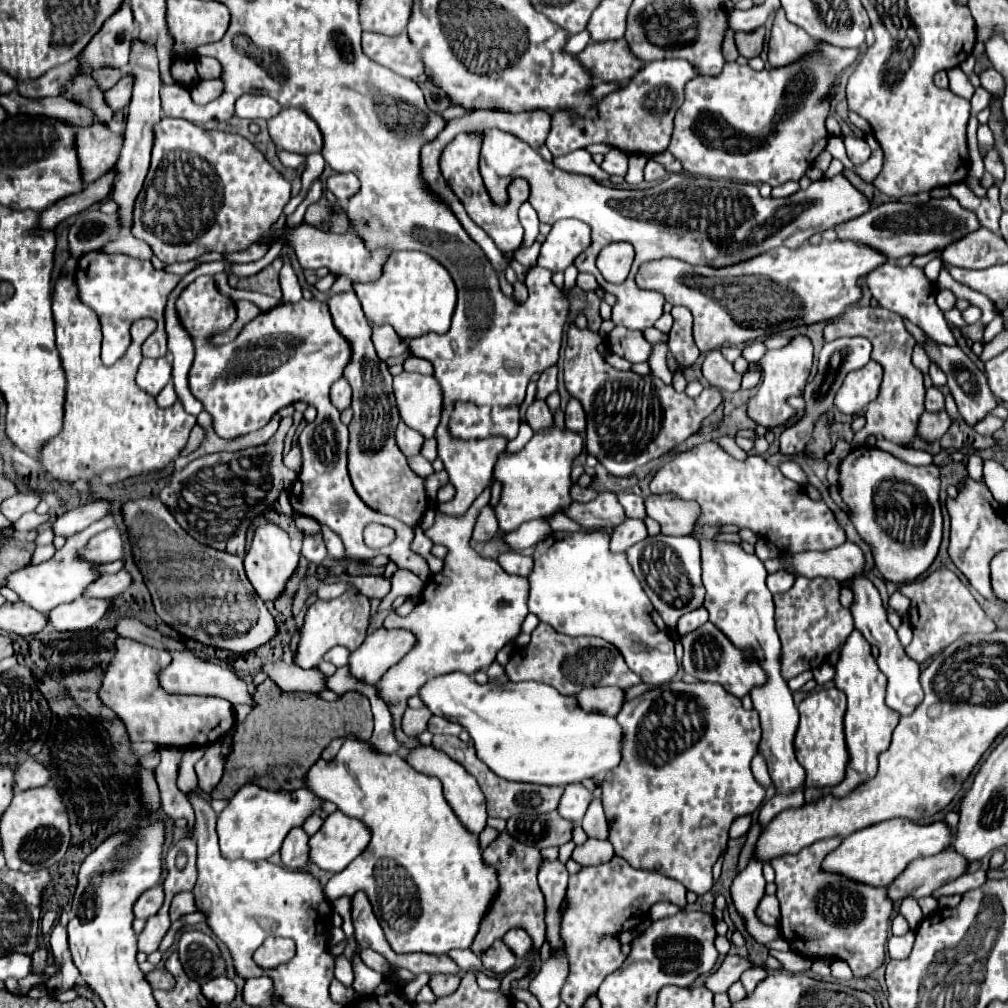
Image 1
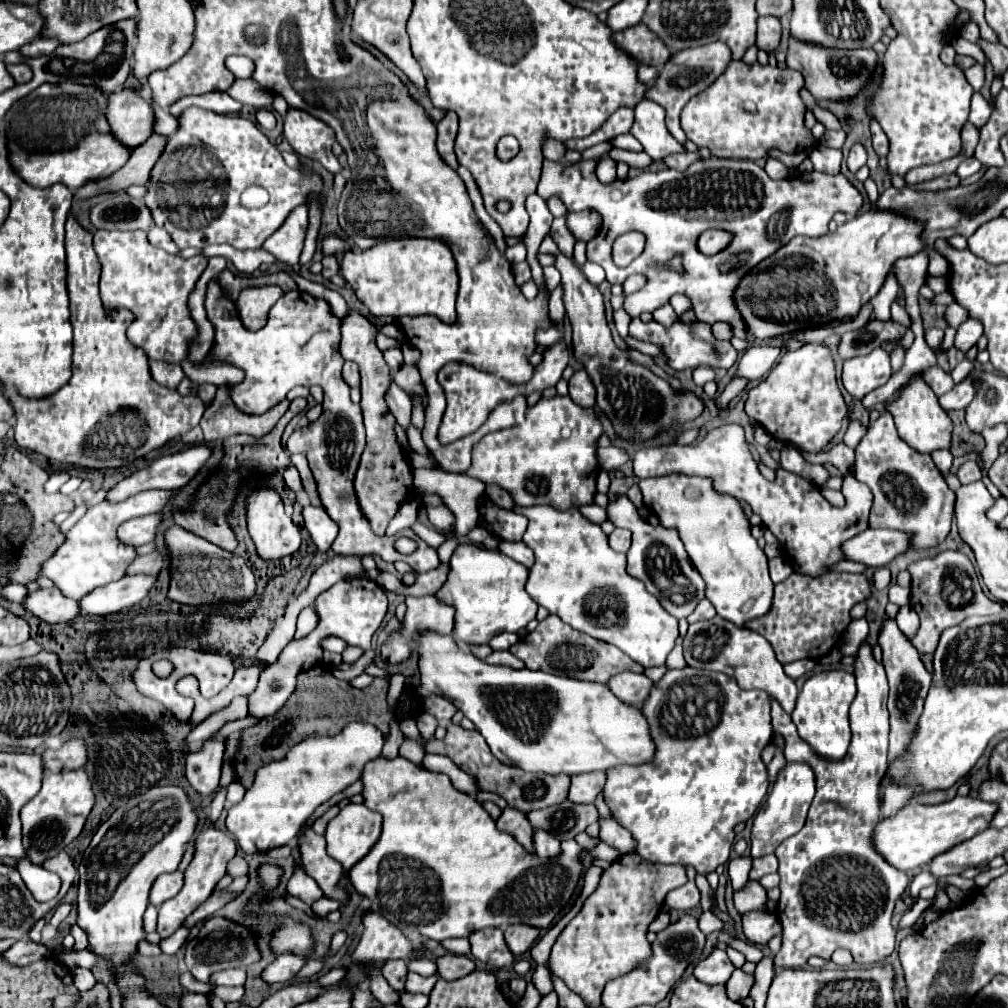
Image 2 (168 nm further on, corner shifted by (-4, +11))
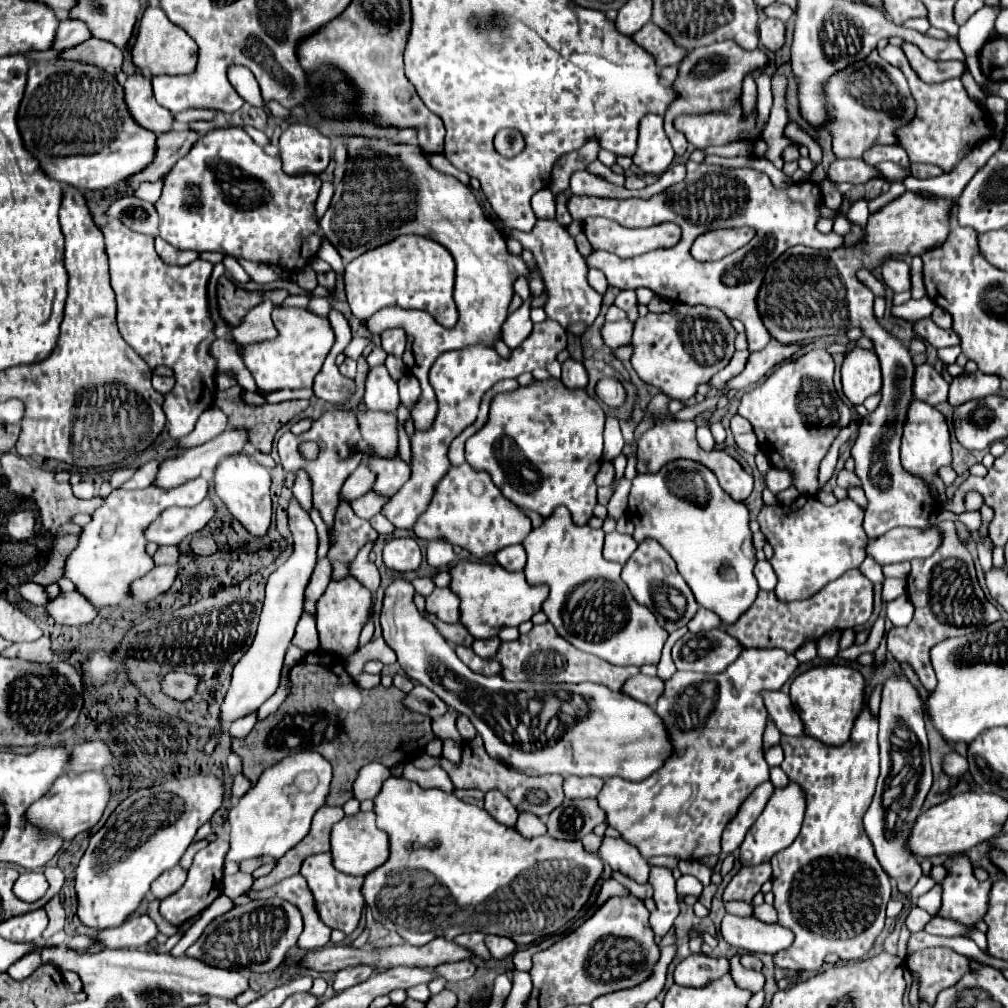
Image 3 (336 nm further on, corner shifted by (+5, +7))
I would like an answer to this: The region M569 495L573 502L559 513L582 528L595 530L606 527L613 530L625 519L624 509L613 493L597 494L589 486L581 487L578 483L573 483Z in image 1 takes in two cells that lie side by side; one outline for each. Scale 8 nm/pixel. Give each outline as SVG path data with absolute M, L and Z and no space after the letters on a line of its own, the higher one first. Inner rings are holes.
M573 483L570 488L569 495L573 502L587 503L588 501L592 501L592 499L596 499L599 494L589 486L581 487L578 483Z
M604 493L597 495L596 499L587 503L571 502L559 513L563 513L580 527L595 530L613 528L619 525L624 519L624 509L620 505L617 495Z

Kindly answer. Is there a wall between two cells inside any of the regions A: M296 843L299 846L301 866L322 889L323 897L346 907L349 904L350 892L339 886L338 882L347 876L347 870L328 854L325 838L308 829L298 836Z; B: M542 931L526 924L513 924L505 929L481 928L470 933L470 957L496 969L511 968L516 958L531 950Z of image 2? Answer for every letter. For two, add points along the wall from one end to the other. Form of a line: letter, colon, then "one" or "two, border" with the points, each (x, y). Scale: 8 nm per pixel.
A: one
B: two, border (503, 929), (503, 941), (515, 958)

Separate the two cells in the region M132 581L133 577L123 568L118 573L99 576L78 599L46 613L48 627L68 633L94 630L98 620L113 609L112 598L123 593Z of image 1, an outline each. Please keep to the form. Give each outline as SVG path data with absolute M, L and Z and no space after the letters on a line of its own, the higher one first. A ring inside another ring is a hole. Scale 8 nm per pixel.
M122 568L118 573L99 576L97 581L88 585L81 596L87 597L87 599L112 599L123 593L132 584L132 581L133 577L130 573Z
M78 597L70 603L58 605L46 613L47 625L58 632L83 632L95 629L101 617L113 609L112 599Z

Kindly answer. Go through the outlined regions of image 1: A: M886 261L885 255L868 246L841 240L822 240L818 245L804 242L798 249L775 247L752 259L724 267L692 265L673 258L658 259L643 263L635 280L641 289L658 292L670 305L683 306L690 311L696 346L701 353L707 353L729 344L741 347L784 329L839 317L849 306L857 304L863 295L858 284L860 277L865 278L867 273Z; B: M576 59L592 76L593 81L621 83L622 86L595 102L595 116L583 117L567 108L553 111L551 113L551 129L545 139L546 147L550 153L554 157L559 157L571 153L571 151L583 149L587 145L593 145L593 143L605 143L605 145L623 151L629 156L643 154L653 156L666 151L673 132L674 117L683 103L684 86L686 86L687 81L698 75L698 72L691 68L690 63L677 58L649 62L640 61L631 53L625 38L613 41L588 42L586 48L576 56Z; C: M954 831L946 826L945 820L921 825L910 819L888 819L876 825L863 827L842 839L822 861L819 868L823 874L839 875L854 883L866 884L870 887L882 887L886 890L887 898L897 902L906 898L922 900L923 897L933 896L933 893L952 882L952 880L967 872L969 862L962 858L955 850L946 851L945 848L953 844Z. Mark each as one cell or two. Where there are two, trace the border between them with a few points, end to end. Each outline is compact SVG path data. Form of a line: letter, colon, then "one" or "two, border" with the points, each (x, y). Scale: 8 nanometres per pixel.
A: one
B: two, border (643, 62), (640, 68), (628, 80), (621, 83)
C: two, border (944, 850), (912, 860), (885, 888)

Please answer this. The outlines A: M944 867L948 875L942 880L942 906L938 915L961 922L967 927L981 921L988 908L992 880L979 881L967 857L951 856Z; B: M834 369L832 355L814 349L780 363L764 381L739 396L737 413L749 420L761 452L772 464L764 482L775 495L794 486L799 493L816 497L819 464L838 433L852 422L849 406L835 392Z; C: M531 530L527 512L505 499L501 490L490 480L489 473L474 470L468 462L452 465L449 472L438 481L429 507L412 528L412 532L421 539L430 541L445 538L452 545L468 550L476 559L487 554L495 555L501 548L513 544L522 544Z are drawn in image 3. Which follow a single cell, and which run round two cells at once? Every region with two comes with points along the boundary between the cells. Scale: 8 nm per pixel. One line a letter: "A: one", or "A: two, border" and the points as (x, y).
A: one
B: two, border (772, 466), (788, 467), (794, 474), (794, 485)
C: one

